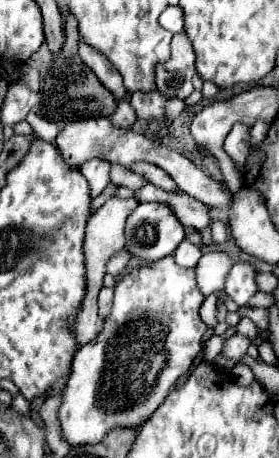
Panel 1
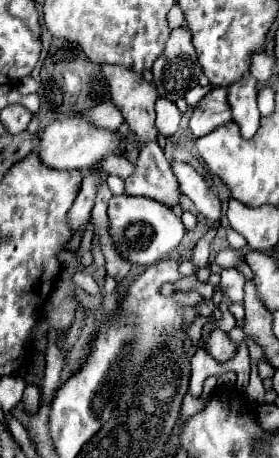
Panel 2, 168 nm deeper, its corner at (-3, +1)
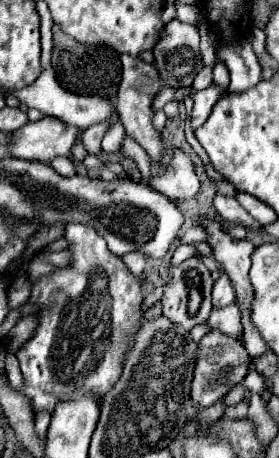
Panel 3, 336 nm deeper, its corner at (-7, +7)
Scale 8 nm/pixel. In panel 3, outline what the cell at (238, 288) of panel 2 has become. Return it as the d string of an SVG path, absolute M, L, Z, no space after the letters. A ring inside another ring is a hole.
M222 272L222 276L216 280L214 290L212 290L212 306L214 306L214 308L224 308L224 306L232 304L234 300L236 300L234 286L232 286L228 274Z

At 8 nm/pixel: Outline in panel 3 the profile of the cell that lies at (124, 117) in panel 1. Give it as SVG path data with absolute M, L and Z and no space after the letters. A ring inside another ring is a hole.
M48 66L30 86L26 86L22 90L16 90L10 95L18 98L20 102L24 102L28 108L38 108L42 114L56 116L56 118L64 120L66 124L74 124L80 130L86 130L92 124L104 122L104 120L108 120L108 116L114 114L112 106L110 106L110 102L106 98L100 98L100 96L78 96L78 94L72 94L72 92L64 90L56 82L56 72L54 72L52 66Z

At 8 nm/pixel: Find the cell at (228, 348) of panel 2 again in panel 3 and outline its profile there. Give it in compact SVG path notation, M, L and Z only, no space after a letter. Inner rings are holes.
M210 330L198 342L198 350L196 350L196 372L192 380L192 392L190 392L192 404L198 410L202 410L222 400L230 392L230 388L234 388L238 382L244 380L244 376L248 374L248 368L250 368L250 356L240 344L240 340L226 336L218 330Z

